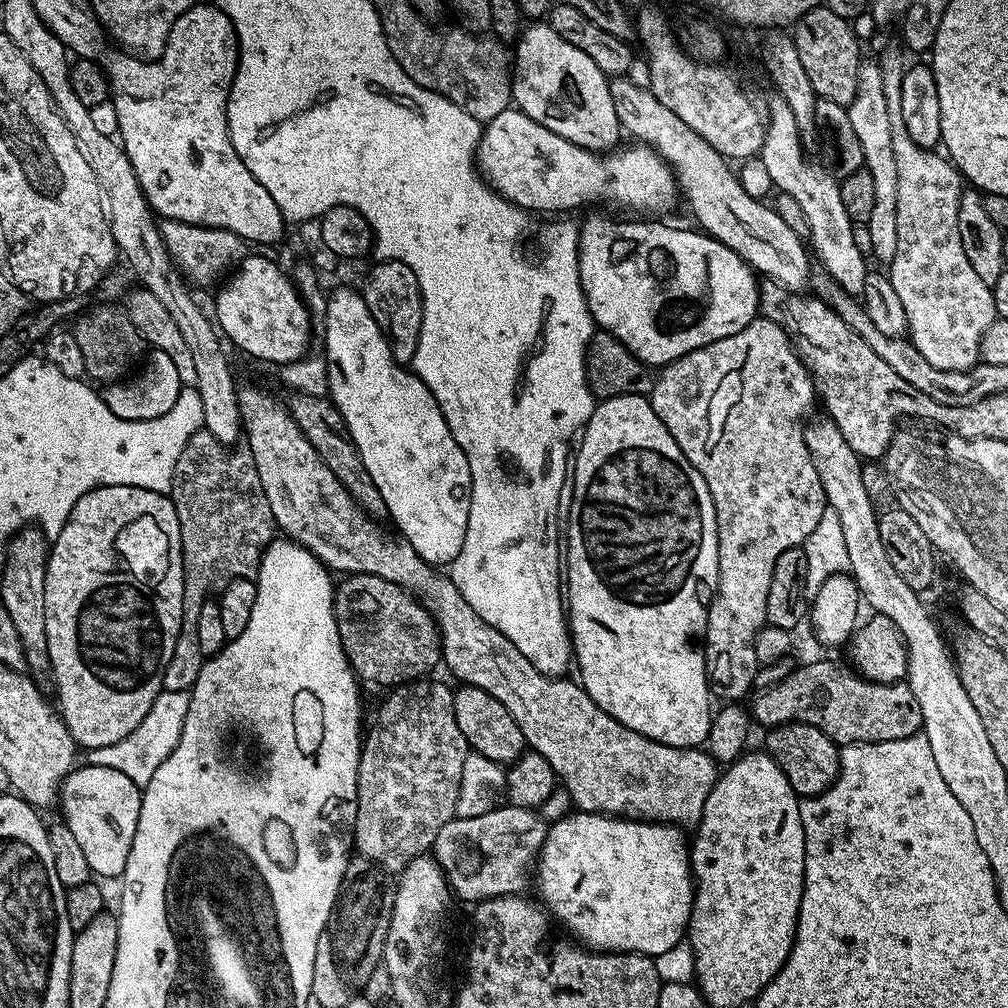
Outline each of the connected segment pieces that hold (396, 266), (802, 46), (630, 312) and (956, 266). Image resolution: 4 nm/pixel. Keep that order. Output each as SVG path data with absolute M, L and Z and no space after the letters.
M381 260L373 265L362 287L364 301L366 306L370 306L370 314L374 314L374 322L378 322L387 338L394 358L402 365L411 365L422 330L422 294L418 278L414 278L414 270L410 270L410 266L397 260Z
M821 6L802 14L795 21L794 39L798 46L798 58L810 77L810 86L814 86L817 97L821 100L849 105L858 90L858 74L862 57L861 41L857 40L851 23L845 17L834 14L827 6Z
M592 216L580 228L582 290L597 329L614 334L644 364L663 366L710 342L718 342L718 338L738 334L738 330L757 319L758 276L738 253L700 230L691 232L688 228L660 224L664 222L632 219L636 220L615 224L604 216Z
M888 48L878 57L882 90L886 90L886 110L890 114L890 130L894 134L894 162L898 166L898 250L886 274L906 310L907 335L918 354L938 371L968 371L981 363L980 343L988 327L998 319L994 298L991 287L978 278L966 258L966 250L962 250L962 238L958 235L962 177L956 171L956 165L939 151L918 146L918 142L906 134L906 122L902 122L902 78L906 61L905 53L897 48Z

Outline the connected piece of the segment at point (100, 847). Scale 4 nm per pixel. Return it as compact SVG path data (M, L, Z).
M85 763L84 768L80 767L73 767L60 785L58 808L64 811L62 822L70 834L74 834L93 877L123 877L130 858L130 846L138 830L141 785L130 782L130 778L118 770L110 770L110 766Z

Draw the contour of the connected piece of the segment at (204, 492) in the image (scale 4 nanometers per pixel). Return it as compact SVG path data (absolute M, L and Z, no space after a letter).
M203 430L193 434L190 442L186 442L174 466L170 499L178 514L182 538L184 617L178 634L178 642L174 642L174 654L170 654L170 666L166 666L164 671L163 691L189 693L204 665L198 646L198 610L211 593L208 591L211 588L223 589L224 585L232 580L247 580L255 577L256 571L260 568L260 560L264 557L264 549L272 543L277 526L270 506L266 502L266 494L262 490L262 482L258 478L258 470L254 466L252 453L244 446L233 450L229 445L218 442L218 438L214 438Z

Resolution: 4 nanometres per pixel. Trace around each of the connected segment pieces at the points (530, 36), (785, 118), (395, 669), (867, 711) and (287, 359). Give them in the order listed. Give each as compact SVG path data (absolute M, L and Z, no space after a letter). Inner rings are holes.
M532 22L521 31L516 47L514 78L510 81L515 107L534 119L539 125L546 126L559 137L566 138L574 145L582 146L597 154L613 151L619 145L622 129L618 122L617 110L610 95L611 81L604 71L588 54L562 38L548 22Z
M773 98L768 108L766 104L766 116L766 138L758 158L770 174L773 189L777 193L790 194L800 205L803 223L806 225L806 236L815 259L817 256L824 267L821 269L843 292L853 298L859 297L863 293L870 265L867 264L864 253L855 245L854 223L847 216L839 194L841 181L829 169L828 173L822 165L808 160L807 154L804 153L805 141L798 130L798 122L794 122L794 114L784 100Z
M365 572L348 574L335 585L336 621L344 653L361 681L399 686L423 680L441 663L440 631L423 604L394 582Z
M816 660L813 664L796 666L788 677L776 685L757 691L756 701L750 705L751 719L761 724L764 730L777 728L779 724L809 724L822 734L826 734L837 744L877 744L890 742L898 738L910 738L923 729L922 710L918 710L918 702L914 702L914 694L907 683L879 684L873 680L865 680L851 667L843 668L832 660Z
M249 254L228 279L230 280L216 298L216 316L214 312L217 327L227 341L229 338L236 347L248 355L275 366L288 364L307 354L310 348L308 342L312 340L310 316L287 273L284 274L270 259Z

